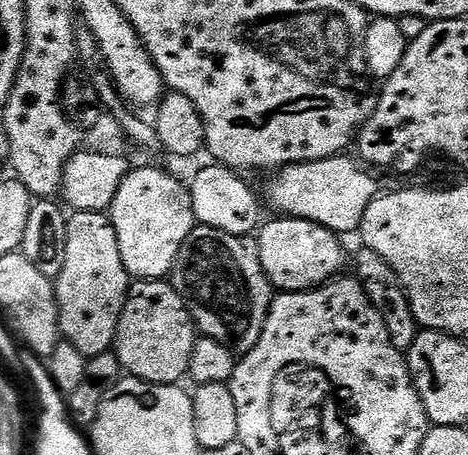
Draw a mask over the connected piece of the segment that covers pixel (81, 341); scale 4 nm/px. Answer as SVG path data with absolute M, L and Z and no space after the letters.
M80 210L69 215L68 240L64 248L64 268L54 282L58 301L58 329L87 359L107 353L113 347L126 294L132 285L130 274L120 260L116 228L103 212Z

